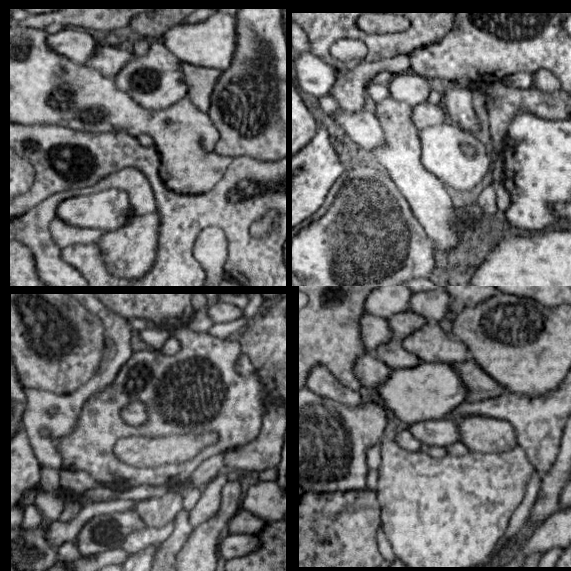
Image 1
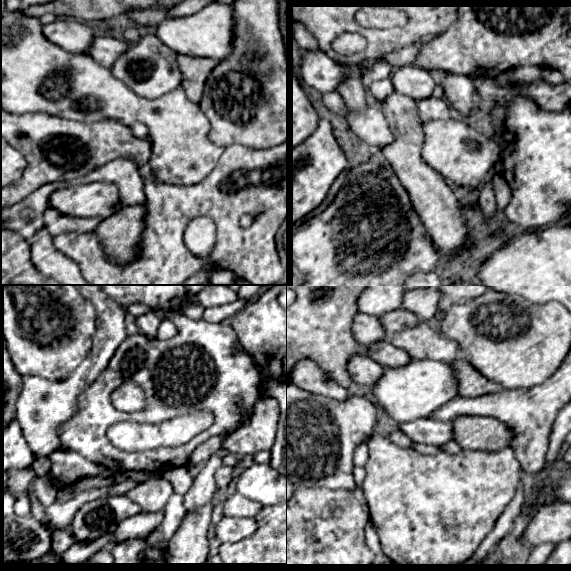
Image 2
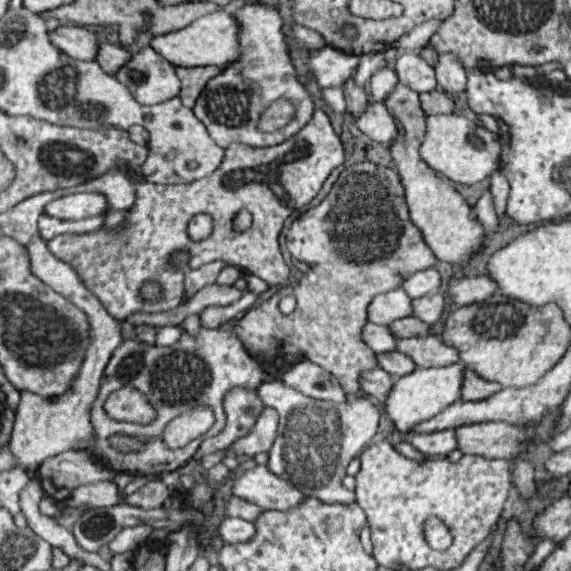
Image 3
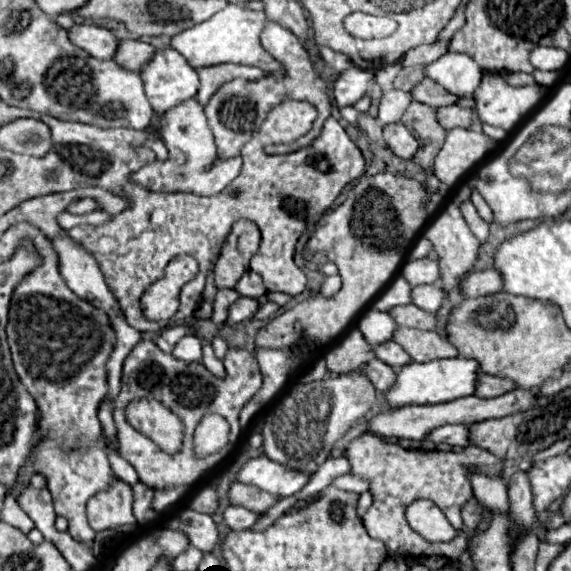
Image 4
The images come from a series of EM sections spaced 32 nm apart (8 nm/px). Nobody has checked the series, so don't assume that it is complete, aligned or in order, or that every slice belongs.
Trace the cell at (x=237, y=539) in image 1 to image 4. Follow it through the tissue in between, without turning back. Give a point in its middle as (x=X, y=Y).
(x=237, y=519)

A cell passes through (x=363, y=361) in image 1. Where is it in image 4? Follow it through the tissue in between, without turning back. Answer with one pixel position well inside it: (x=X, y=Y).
(x=381, y=375)

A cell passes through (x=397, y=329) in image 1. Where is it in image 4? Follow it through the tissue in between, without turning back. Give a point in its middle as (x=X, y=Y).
(x=408, y=317)

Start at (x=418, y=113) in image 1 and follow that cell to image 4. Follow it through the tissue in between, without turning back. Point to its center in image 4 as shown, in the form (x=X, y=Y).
(x=452, y=116)

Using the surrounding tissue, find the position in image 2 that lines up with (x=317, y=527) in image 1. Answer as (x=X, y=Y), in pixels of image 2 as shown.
(x=305, y=525)

